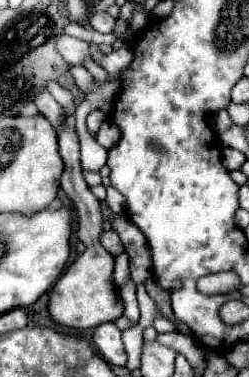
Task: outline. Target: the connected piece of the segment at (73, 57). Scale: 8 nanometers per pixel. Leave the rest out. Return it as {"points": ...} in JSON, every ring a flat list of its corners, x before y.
{"points":[[60,36,58,40,58,50,60,54,64,54,66,62,70,64,82,64,84,60,92,58,90,56,90,44,84,42,84,40,78,40,78,38,72,38,72,36]]}

